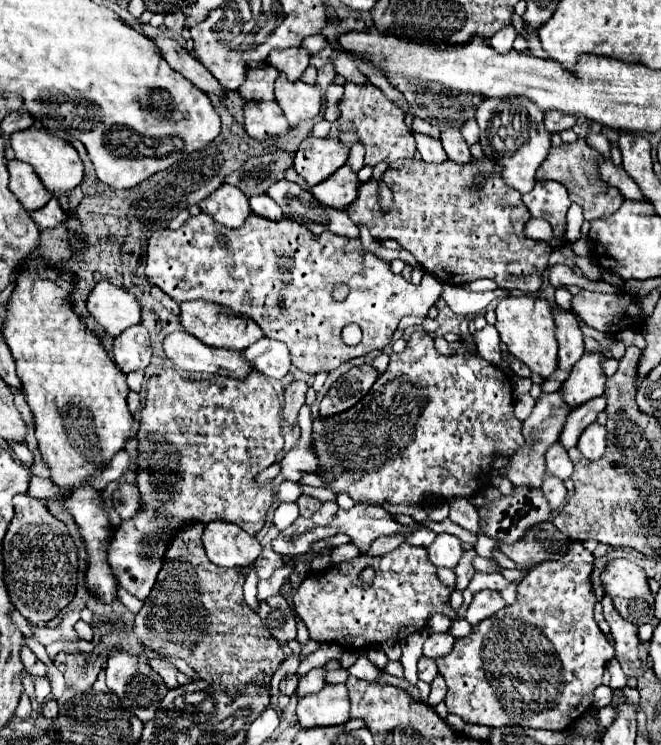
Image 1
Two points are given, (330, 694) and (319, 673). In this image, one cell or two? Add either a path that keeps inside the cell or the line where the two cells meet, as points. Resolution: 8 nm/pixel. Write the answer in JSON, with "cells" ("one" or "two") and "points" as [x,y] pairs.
{"cells":"two","points":[[300,699],[307,695],[319,693],[327,684]]}

